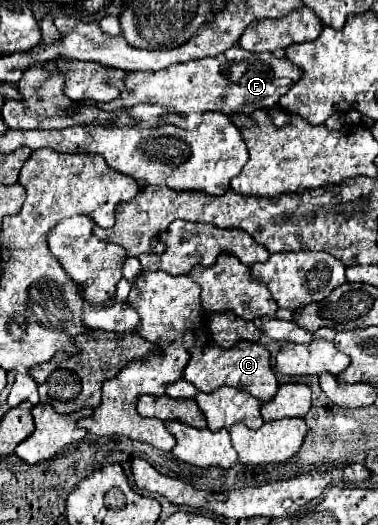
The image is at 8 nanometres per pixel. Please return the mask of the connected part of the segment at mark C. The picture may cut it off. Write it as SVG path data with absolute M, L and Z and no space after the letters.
M240 341L232 349L222 349L216 345L190 349L190 363L186 365L186 371L182 371L182 377L204 393L214 391L220 385L230 385L248 391L260 401L270 401L278 391L278 379L270 369L270 353L266 351L264 345L250 341Z

